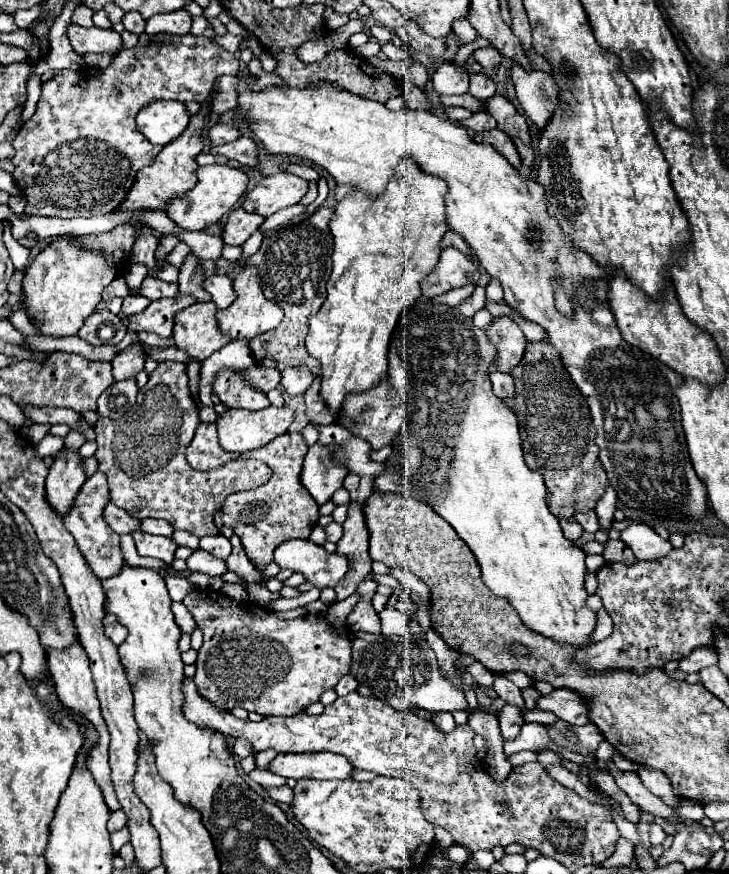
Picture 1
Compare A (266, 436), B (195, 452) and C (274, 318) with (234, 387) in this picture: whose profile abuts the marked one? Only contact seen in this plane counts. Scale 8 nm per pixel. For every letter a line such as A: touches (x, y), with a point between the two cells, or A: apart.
A: touches (249, 409)
B: apart
C: apart

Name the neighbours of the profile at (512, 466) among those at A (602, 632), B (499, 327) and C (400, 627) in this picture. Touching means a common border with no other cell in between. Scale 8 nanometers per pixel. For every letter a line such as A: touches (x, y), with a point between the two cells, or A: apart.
A: touches (594, 628)
B: touches (491, 342)
C: apart

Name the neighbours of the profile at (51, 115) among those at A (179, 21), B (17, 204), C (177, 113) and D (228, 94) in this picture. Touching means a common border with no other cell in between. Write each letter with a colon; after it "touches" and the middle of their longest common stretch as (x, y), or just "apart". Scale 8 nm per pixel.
A: touches (176, 34)
B: touches (26, 201)
C: touches (147, 105)
D: touches (223, 75)

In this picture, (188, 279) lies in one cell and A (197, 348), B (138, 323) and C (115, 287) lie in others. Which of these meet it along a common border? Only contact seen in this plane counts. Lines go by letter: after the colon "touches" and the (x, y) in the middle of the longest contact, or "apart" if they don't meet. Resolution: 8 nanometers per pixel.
A: touches (203, 301)
B: touches (188, 294)
C: apart

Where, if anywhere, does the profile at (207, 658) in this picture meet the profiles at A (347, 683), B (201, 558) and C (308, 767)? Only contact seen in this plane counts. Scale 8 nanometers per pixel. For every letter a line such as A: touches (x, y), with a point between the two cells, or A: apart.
A: touches (340, 679)
B: apart
C: apart

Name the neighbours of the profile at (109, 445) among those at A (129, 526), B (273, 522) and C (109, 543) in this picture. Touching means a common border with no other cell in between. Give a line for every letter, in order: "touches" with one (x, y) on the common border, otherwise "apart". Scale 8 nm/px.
A: touches (125, 510)
B: touches (255, 487)
C: touches (107, 483)

